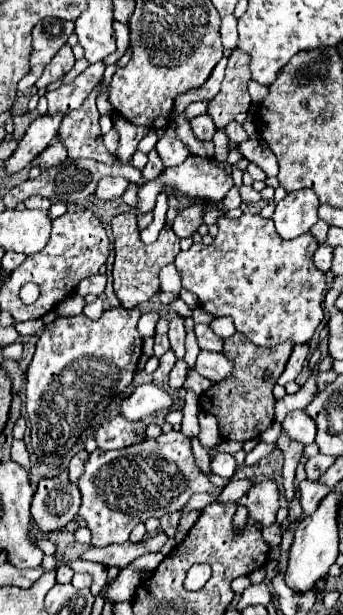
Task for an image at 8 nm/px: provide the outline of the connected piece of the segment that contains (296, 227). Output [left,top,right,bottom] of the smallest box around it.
[272,188,320,240]

